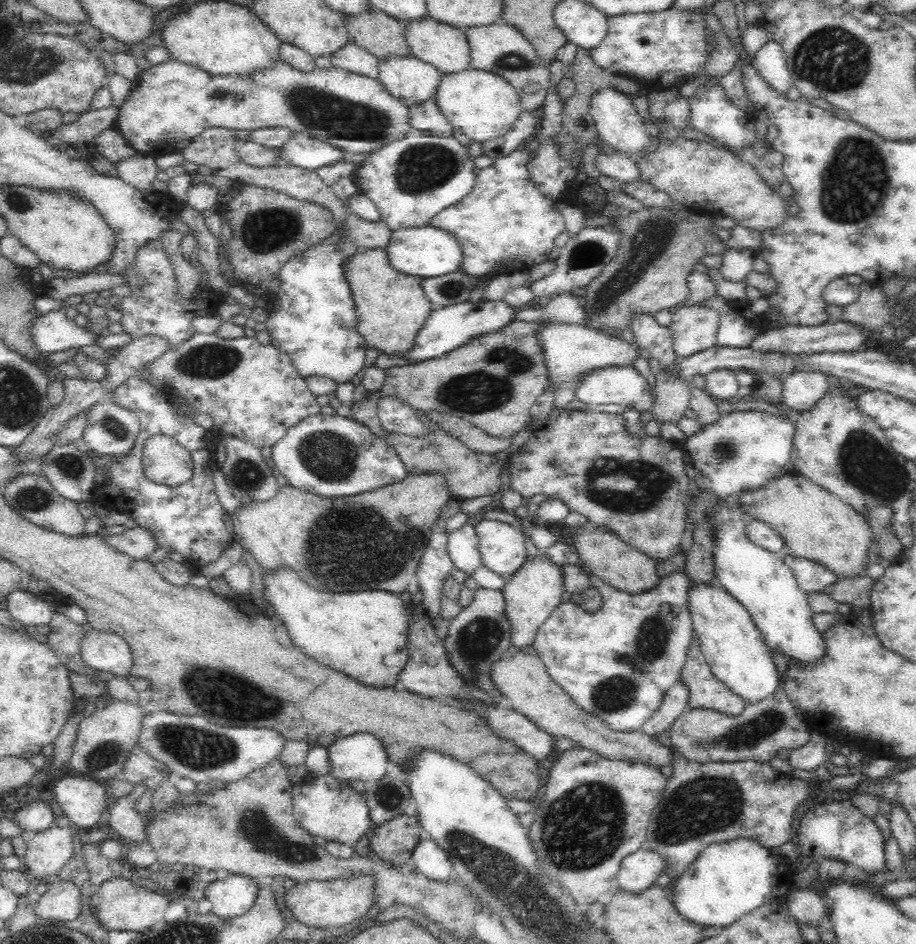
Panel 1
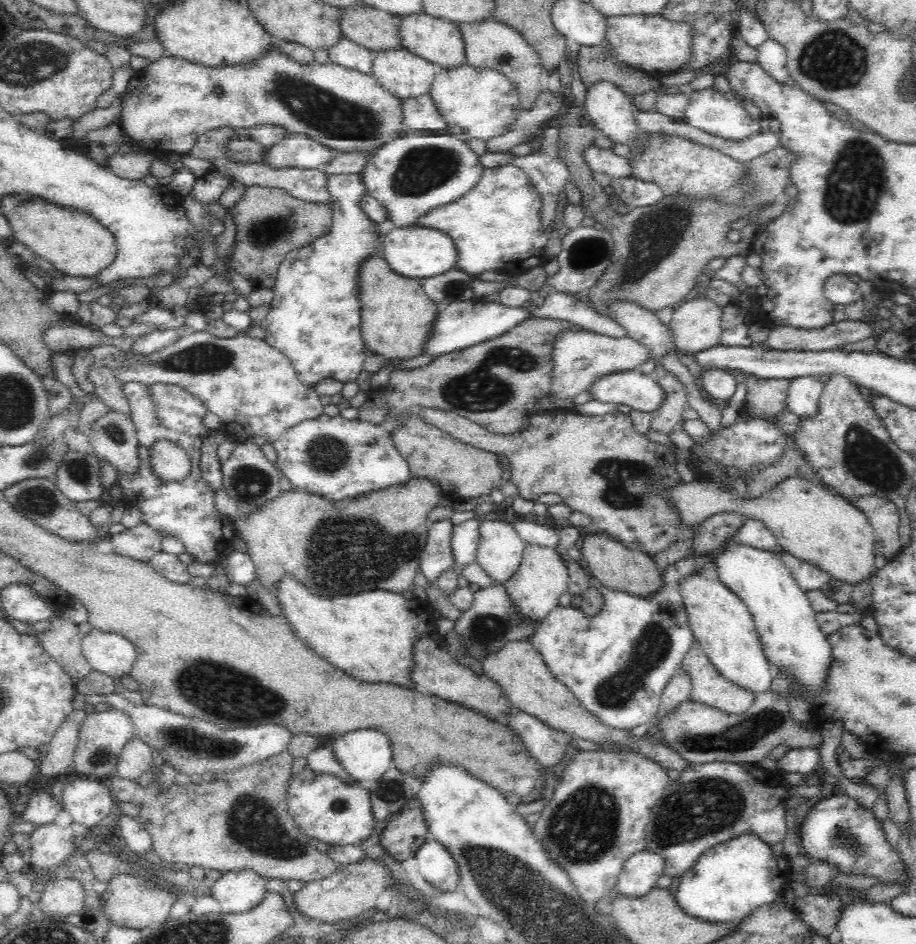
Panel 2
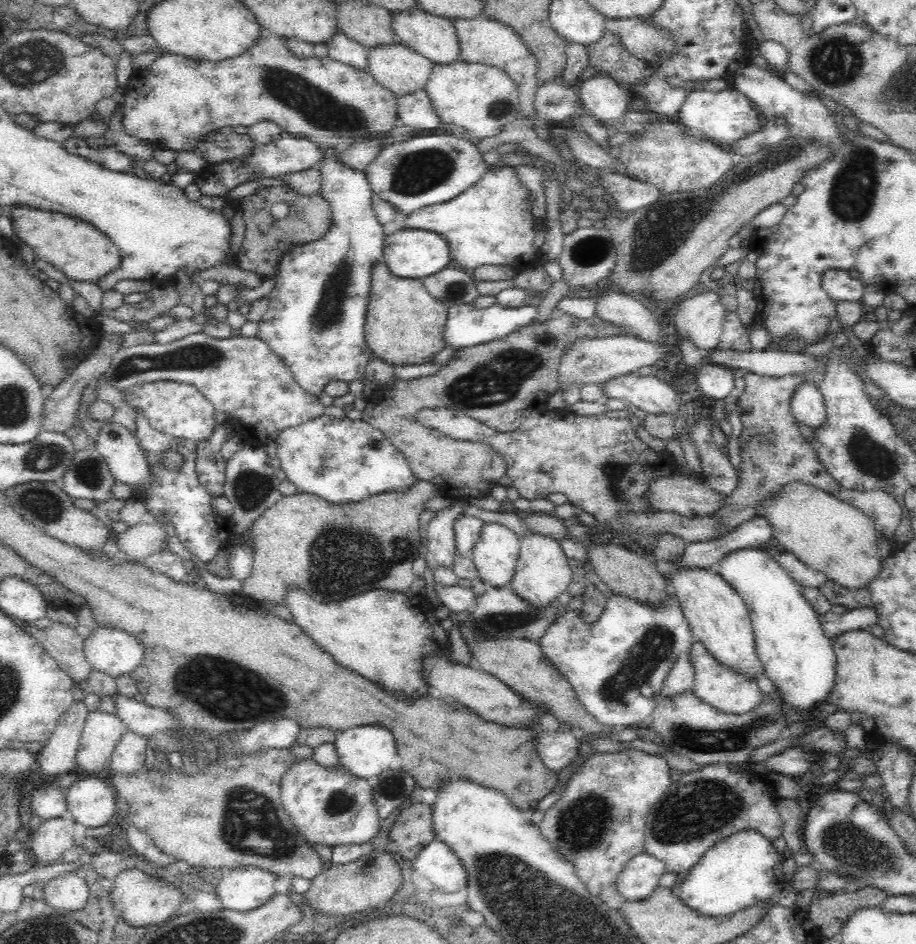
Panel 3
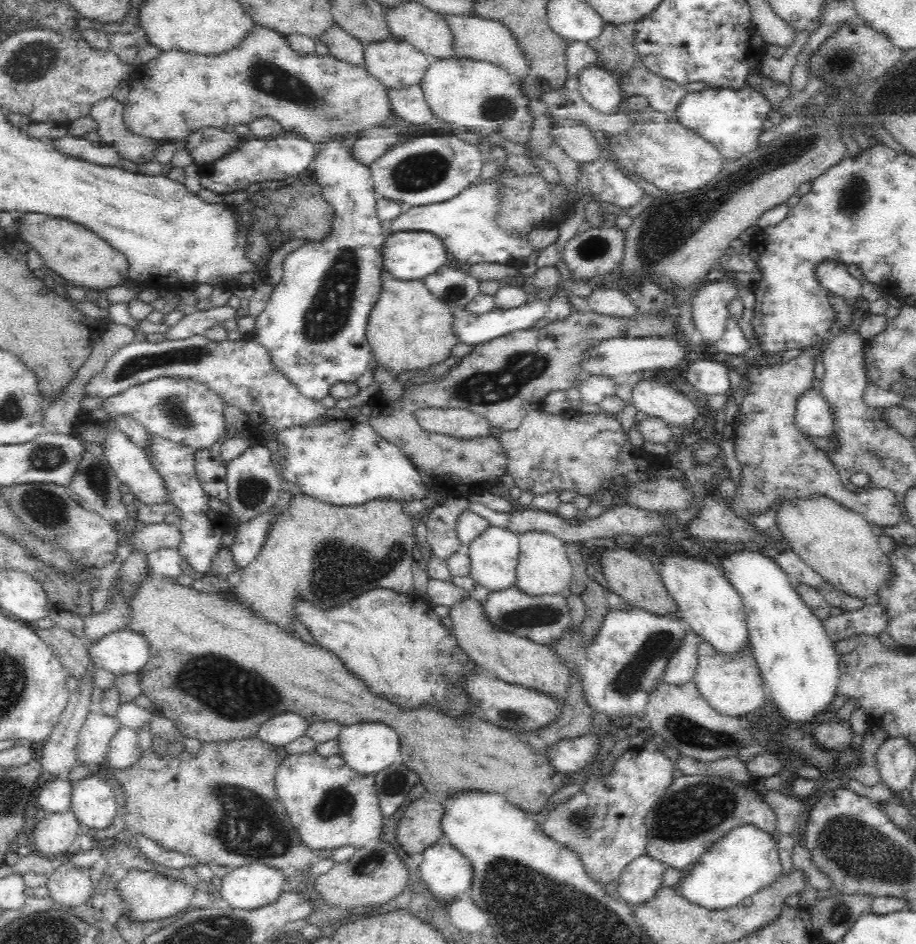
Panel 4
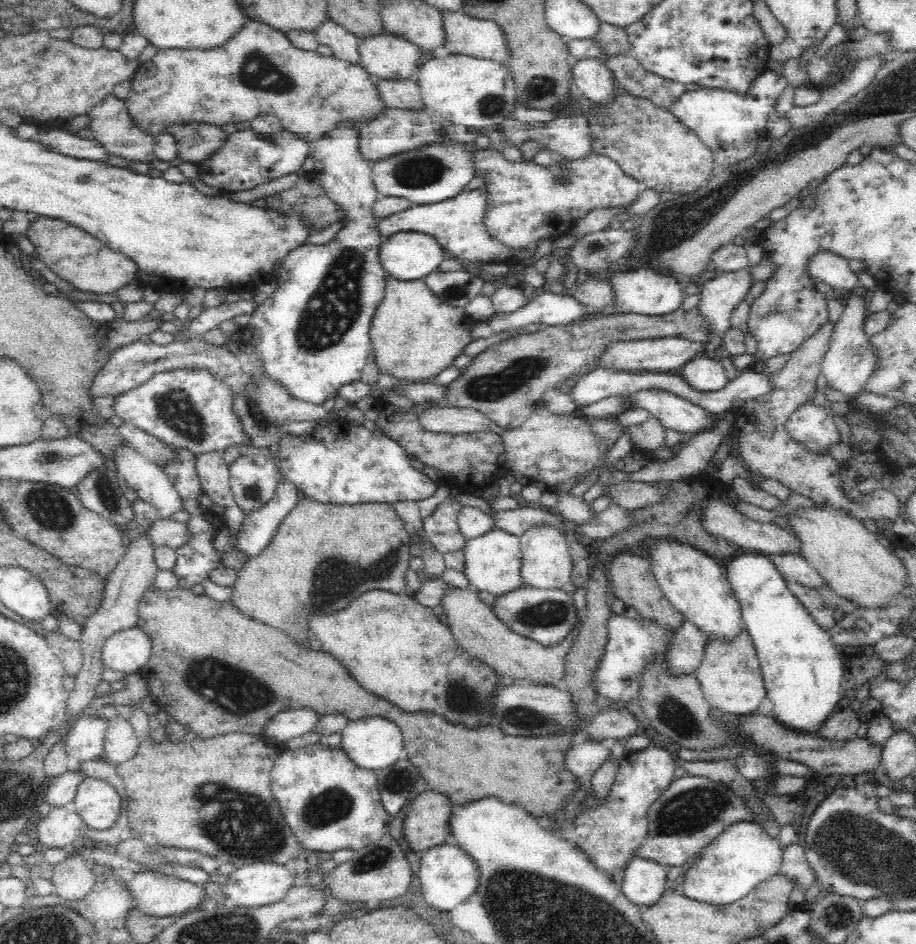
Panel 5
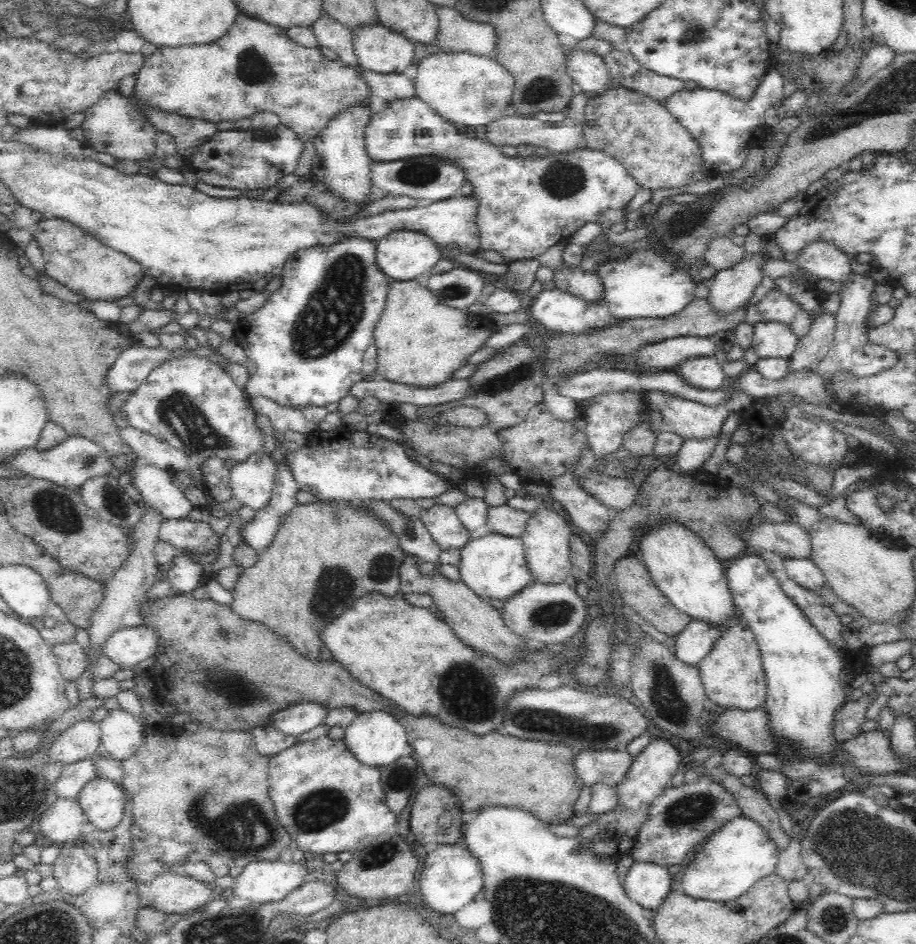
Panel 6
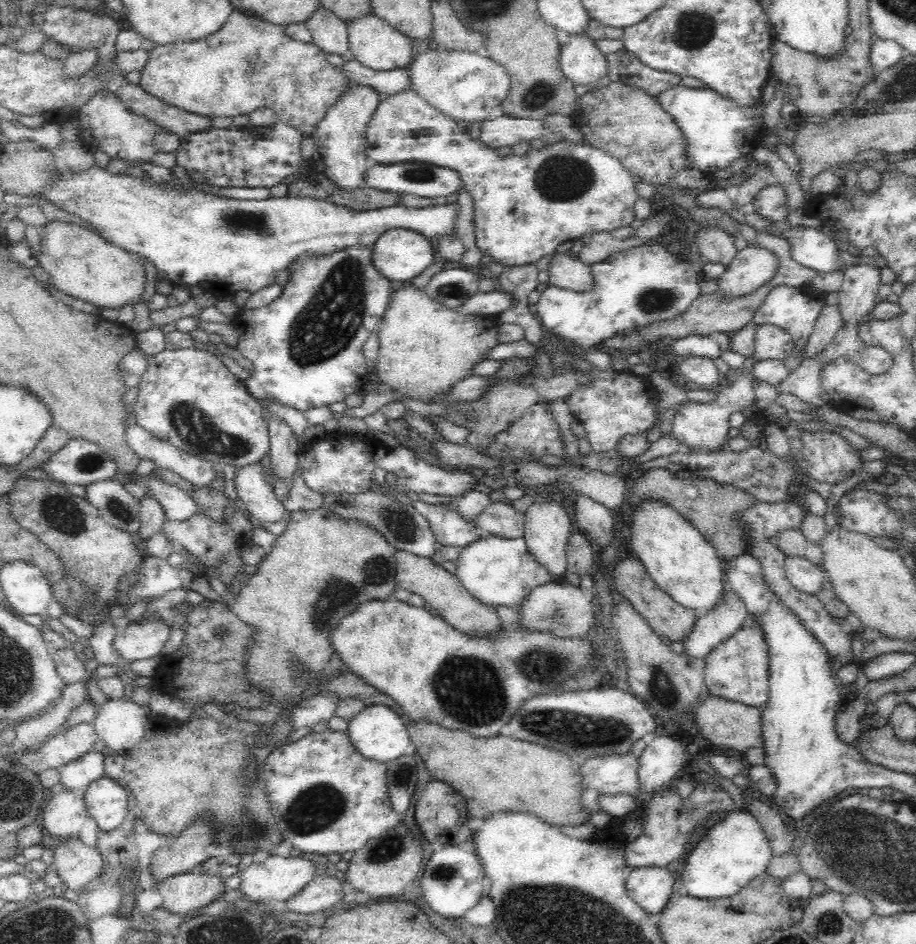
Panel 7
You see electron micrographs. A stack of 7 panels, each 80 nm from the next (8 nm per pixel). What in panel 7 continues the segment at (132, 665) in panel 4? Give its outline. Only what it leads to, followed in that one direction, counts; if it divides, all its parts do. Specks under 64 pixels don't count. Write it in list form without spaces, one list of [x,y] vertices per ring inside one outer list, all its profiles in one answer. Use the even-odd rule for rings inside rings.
[[[158,620],[130,623],[125,628],[118,628],[114,634],[114,650],[128,662],[152,658],[160,654],[170,631]]]

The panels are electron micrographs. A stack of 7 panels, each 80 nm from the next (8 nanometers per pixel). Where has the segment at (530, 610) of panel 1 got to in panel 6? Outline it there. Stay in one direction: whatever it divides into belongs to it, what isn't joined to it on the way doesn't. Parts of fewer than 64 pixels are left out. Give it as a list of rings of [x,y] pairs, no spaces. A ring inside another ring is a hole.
[[[541,508],[536,516],[530,518],[521,539],[524,547],[524,560],[528,565],[531,582],[540,584],[562,584],[571,574],[571,558],[569,540],[571,530],[566,520],[554,512]]]

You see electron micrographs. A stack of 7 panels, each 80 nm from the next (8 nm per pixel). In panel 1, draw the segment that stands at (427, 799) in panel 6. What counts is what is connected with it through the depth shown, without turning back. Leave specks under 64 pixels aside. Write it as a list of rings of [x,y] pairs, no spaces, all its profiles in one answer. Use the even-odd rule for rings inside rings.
[[[398,815],[368,833],[370,849],[384,862],[402,868],[421,842],[422,827],[417,816]]]

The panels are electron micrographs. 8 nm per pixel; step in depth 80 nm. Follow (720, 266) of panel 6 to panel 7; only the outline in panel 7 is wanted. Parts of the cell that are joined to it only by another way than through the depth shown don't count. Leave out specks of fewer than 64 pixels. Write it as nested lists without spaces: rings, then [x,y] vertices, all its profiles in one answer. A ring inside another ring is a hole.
[[[702,227],[694,235],[693,242],[699,248],[704,262],[725,267],[736,258],[739,251],[734,245],[734,237],[718,227]]]

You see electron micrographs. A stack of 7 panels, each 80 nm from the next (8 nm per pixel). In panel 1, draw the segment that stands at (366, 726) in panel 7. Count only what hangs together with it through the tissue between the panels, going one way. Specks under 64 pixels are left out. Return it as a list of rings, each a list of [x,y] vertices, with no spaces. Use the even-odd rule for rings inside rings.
[[[356,733],[347,737],[340,737],[334,741],[328,748],[328,775],[338,779],[340,783],[350,783],[355,780],[381,779],[386,772],[386,763],[389,761],[386,756],[384,745],[378,741],[378,738],[368,733]]]

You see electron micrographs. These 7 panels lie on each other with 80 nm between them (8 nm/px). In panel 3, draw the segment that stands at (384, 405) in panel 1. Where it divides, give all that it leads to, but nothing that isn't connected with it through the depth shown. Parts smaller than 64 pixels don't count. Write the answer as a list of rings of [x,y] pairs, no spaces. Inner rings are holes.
[[[322,415],[282,430],[274,442],[278,445],[275,449],[276,465],[283,478],[297,486],[298,491],[317,495],[333,504],[361,502],[368,496],[388,490],[406,490],[417,480],[406,457],[390,443],[390,439],[362,420]]]

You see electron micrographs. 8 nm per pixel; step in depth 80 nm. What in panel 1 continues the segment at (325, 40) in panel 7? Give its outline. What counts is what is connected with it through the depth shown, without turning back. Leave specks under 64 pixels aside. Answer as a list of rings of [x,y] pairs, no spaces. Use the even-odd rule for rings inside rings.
[[[350,42],[331,56],[334,67],[350,71],[350,73],[379,78],[379,59],[374,54]]]

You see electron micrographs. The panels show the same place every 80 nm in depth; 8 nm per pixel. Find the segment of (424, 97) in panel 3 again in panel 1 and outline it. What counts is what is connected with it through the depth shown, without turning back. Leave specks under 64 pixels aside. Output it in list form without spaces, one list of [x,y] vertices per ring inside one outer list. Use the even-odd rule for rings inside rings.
[[[435,97],[411,106],[409,111],[409,123],[412,129],[426,130],[426,132],[431,132],[432,135],[439,137],[453,136],[453,126],[442,114]]]

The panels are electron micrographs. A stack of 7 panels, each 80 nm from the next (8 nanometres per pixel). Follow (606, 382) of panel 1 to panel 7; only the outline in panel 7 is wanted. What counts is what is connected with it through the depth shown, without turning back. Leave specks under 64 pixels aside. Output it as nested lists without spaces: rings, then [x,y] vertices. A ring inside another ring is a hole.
[[[746,361],[744,364],[744,374],[736,378],[733,384],[722,388],[716,399],[706,404],[683,402],[678,407],[678,412],[673,416],[672,435],[682,443],[683,447],[694,447],[700,451],[721,451],[728,448],[728,432],[730,430],[729,418],[735,411],[742,411],[754,406],[753,400],[756,396],[752,380],[754,377],[754,362]]]

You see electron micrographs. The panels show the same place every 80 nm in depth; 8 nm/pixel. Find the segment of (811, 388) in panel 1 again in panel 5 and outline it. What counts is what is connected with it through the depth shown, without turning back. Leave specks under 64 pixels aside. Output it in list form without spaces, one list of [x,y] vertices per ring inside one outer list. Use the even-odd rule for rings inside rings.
[[[813,400],[800,405],[789,419],[786,422],[786,429],[790,431],[790,437],[802,443],[812,452],[828,452],[830,446],[841,442],[838,428],[836,428],[830,412],[823,406],[816,405]]]

